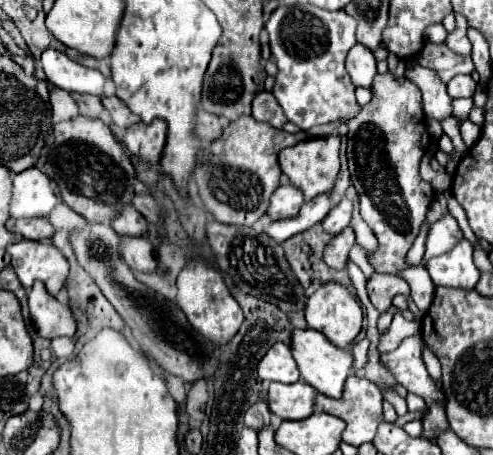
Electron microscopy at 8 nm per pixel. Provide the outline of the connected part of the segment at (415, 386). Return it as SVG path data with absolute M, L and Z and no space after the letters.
M417 334L405 338L397 350L383 354L381 362L395 376L395 380L407 388L407 392L413 392L425 400L425 412L429 412L435 402L445 406L445 394L431 380L421 352L423 340Z

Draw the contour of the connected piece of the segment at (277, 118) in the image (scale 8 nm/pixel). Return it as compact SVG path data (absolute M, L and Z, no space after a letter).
M265 90L259 92L253 100L253 118L259 122L267 122L275 128L283 128L283 124L287 122L275 96L271 92L265 92Z

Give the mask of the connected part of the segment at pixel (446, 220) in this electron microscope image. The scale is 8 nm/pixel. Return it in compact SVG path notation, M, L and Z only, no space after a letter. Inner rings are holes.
M447 212L441 220L431 224L427 242L425 242L425 256L421 260L421 266L427 266L427 262L433 256L439 256L447 250L451 250L461 239L463 232L457 226L457 220Z

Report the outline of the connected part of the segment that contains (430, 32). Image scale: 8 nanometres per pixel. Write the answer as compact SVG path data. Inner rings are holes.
M433 24L425 30L425 40L427 42L441 44L441 42L445 42L445 38L447 38L447 30L443 28L443 24Z

